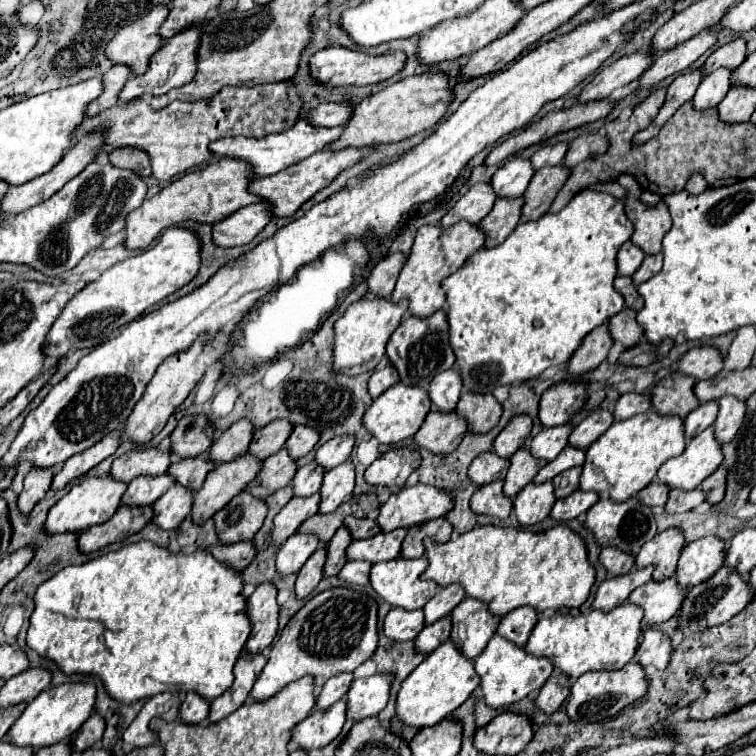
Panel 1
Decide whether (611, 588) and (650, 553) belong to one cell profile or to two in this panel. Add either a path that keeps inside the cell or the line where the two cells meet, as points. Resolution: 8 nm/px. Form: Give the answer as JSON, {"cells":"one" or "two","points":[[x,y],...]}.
{"cells":"two","points":[[634,569],[644,570],[646,567],[652,566],[652,580]]}

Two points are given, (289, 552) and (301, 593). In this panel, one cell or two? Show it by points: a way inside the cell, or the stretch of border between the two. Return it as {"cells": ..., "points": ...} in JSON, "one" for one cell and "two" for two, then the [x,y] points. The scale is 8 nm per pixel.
{"cells":"two","points":[[297,575],[304,566],[304,563],[310,558],[310,555],[316,549],[319,549],[319,546]]}

